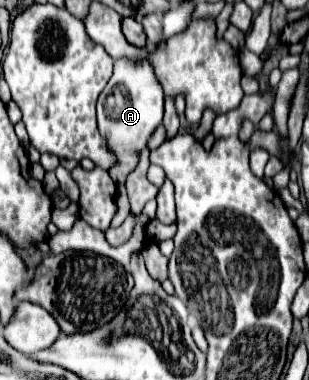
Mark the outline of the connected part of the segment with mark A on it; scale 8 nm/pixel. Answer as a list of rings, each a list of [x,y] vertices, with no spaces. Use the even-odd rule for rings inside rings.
[[[124,60],[114,62],[114,74],[98,100],[98,130],[104,136],[106,148],[116,156],[116,164],[108,170],[110,178],[122,186],[128,174],[138,166],[140,152],[148,148],[152,132],[160,126],[164,112],[164,92],[156,82],[154,70],[148,62],[134,64]]]

